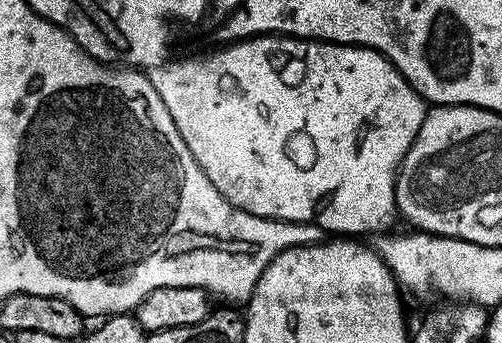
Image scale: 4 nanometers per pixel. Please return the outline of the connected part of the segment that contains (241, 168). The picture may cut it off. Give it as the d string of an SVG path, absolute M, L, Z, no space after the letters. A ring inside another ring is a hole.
M284 34L251 36L248 40L229 42L209 51L213 52L207 53L202 60L193 56L190 60L170 59L162 62L148 69L147 75L151 86L155 86L155 94L163 98L163 106L167 106L167 114L171 114L175 122L175 130L179 130L183 142L187 142L187 150L191 150L203 174L211 178L211 186L215 186L215 190L219 190L219 194L223 194L227 202L231 202L239 210L268 220L318 224L322 233L336 234L341 238L365 238L368 232L385 234L392 229L389 227L393 223L398 223L399 213L395 202L397 172L411 142L415 142L415 134L419 134L419 126L423 126L427 104L389 59L374 48L358 48L355 44L331 44L323 40L299 40Z

